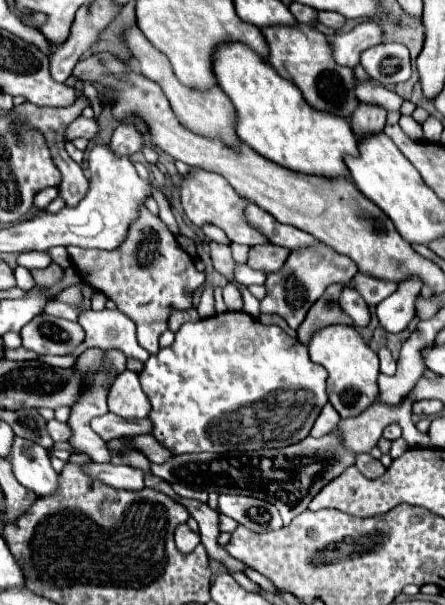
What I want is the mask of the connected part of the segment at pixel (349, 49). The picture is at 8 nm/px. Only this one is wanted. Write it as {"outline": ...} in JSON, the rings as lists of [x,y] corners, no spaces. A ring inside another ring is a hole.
{"outline":[[[364,20],[346,34],[330,36],[330,44],[334,48],[334,60],[350,68],[358,64],[360,52],[382,42],[384,42],[384,32],[378,20]]]}

